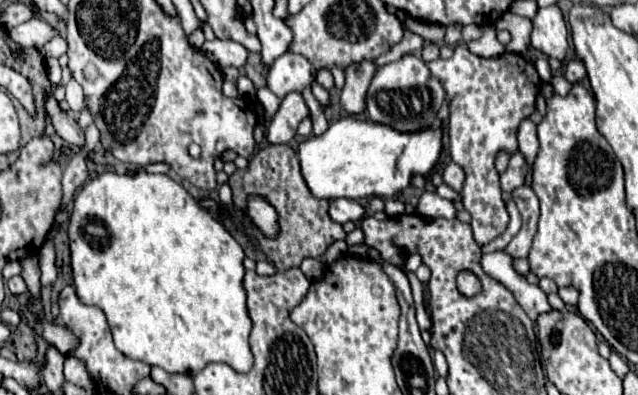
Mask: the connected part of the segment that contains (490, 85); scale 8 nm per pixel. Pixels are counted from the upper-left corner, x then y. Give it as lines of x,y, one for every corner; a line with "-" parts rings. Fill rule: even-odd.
458,45
450,59
430,61
428,69
444,85
450,99
450,155
466,171
462,203
472,215
474,241
482,247
500,237
508,227
508,211
502,199
500,179
494,169
494,157
500,149
514,153
518,149
516,131
522,119
534,111
536,95
540,93
540,77
524,57
504,53
494,59
484,59

